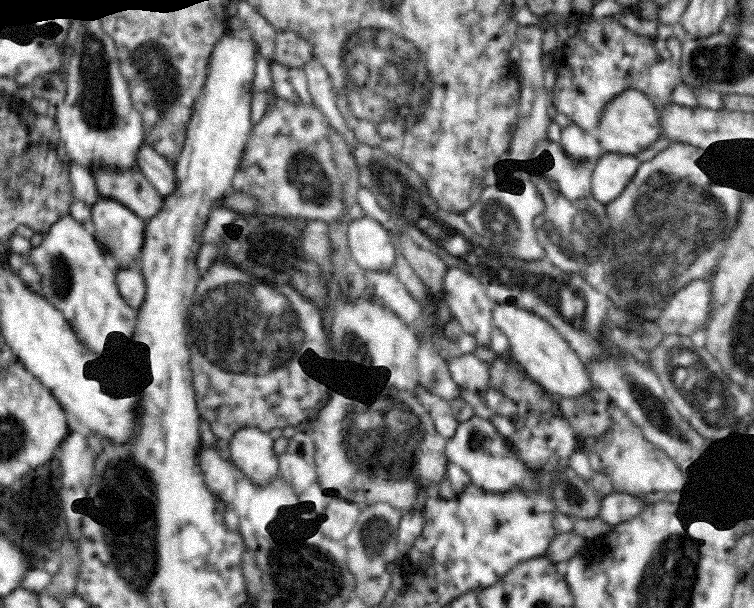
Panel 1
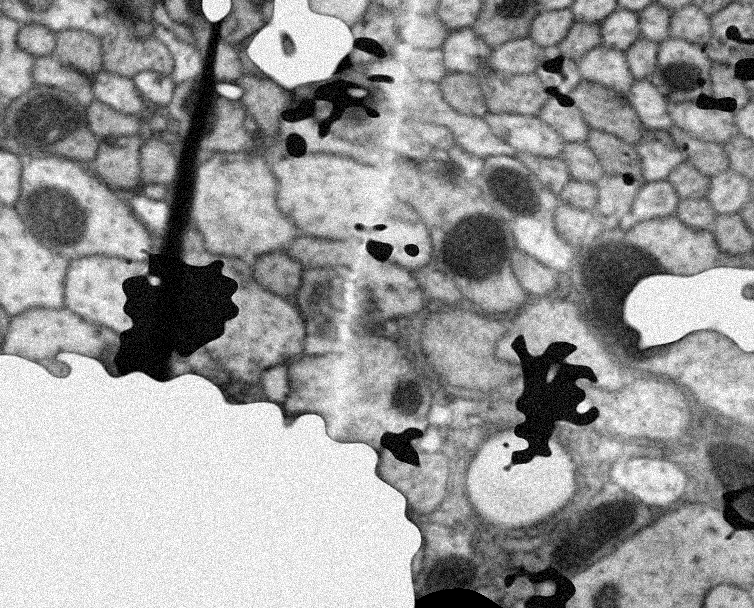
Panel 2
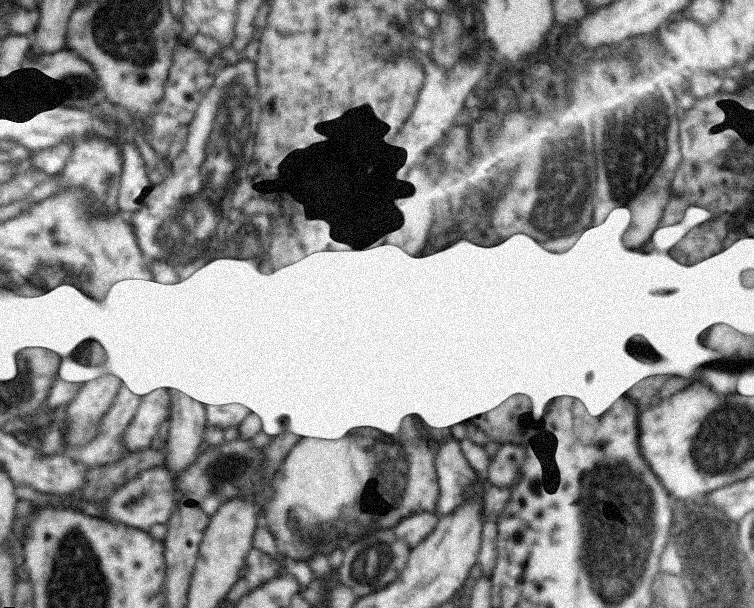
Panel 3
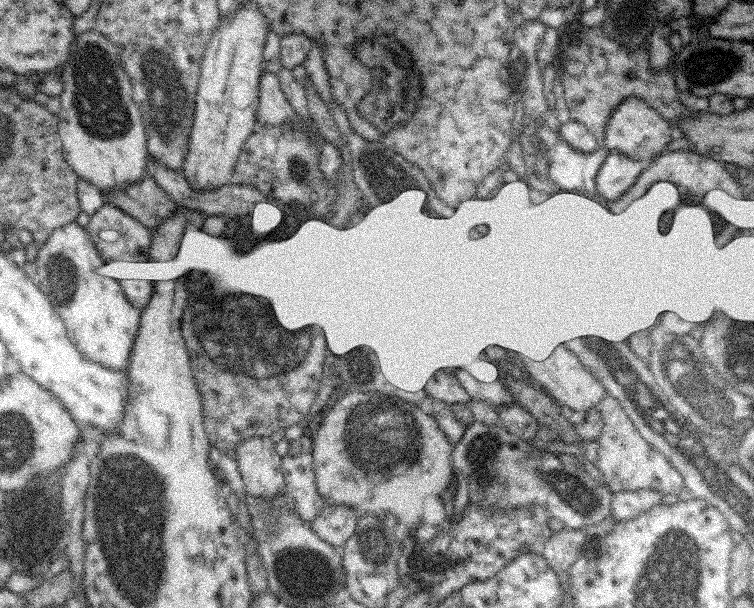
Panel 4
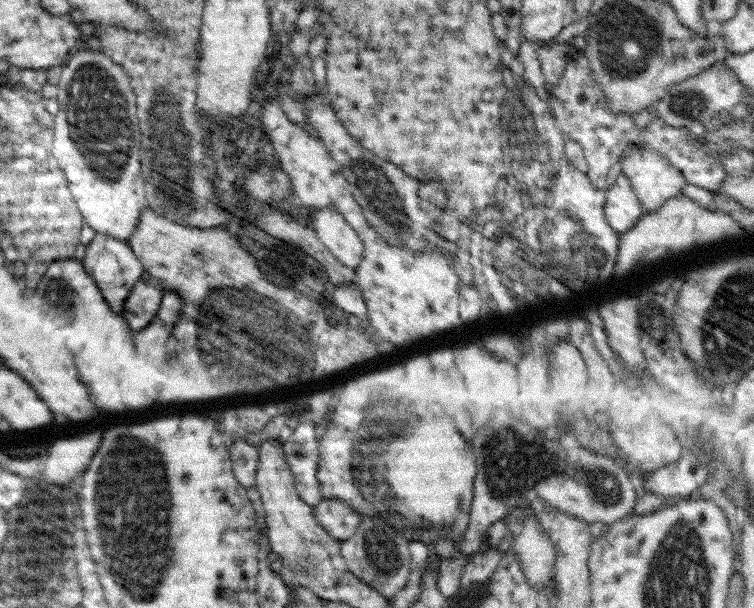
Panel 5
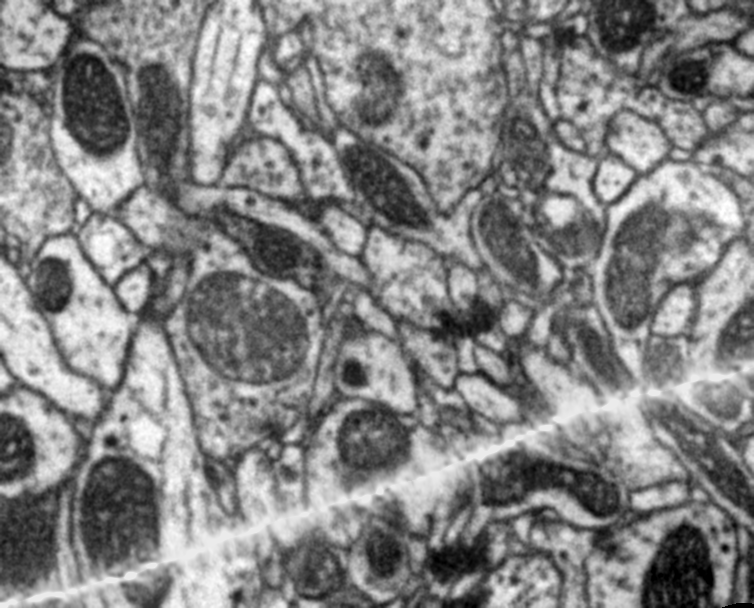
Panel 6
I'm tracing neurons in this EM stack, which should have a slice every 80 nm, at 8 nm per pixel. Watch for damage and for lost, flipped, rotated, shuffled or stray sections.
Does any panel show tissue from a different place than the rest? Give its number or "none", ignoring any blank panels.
2

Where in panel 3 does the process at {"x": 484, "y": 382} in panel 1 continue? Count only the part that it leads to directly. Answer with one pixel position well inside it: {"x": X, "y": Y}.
{"x": 227, "y": 410}

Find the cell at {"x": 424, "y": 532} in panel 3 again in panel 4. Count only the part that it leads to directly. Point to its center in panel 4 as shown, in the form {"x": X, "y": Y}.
{"x": 335, "y": 525}

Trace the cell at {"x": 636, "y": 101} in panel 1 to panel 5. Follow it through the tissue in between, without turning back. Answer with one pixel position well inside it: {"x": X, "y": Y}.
{"x": 654, "y": 178}

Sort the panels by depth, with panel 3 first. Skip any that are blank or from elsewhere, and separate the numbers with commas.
3, 5, 6, 4, 1

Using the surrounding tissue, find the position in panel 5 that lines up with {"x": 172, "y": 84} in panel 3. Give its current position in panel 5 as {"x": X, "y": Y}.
{"x": 583, "y": 98}

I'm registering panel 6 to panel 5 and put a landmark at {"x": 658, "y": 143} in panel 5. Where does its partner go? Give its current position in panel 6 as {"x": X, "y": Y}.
{"x": 653, "y": 119}

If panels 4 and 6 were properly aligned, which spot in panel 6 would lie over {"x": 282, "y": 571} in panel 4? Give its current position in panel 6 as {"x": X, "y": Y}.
{"x": 291, "y": 568}

